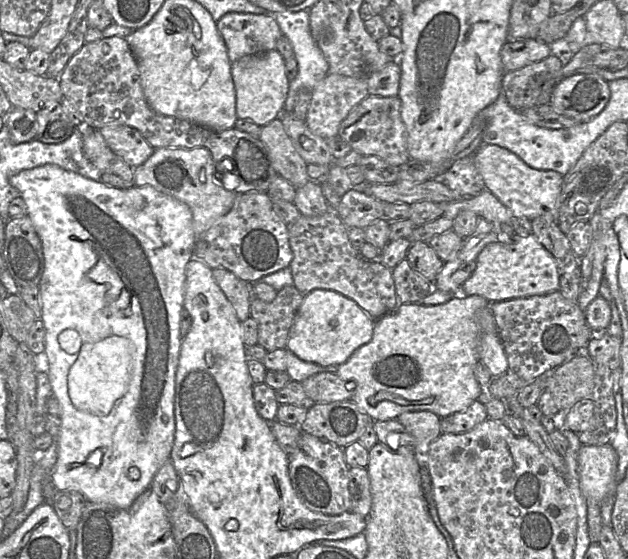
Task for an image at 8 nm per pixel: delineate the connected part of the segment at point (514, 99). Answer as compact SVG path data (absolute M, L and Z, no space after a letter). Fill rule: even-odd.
M550 55L518 70L505 72L502 78L502 89L509 105L520 112L535 106L549 104L553 89L559 82L558 72L562 66L559 58ZM542 73L557 75L544 82L542 86L538 86L535 76Z

